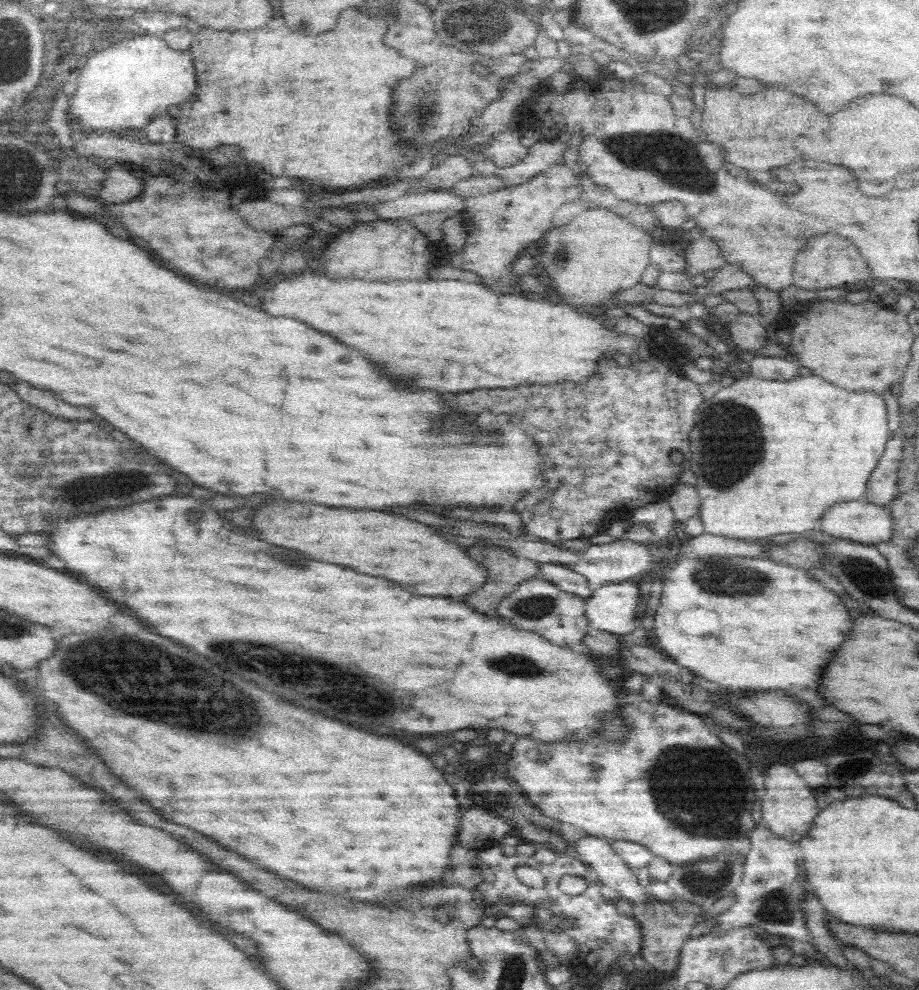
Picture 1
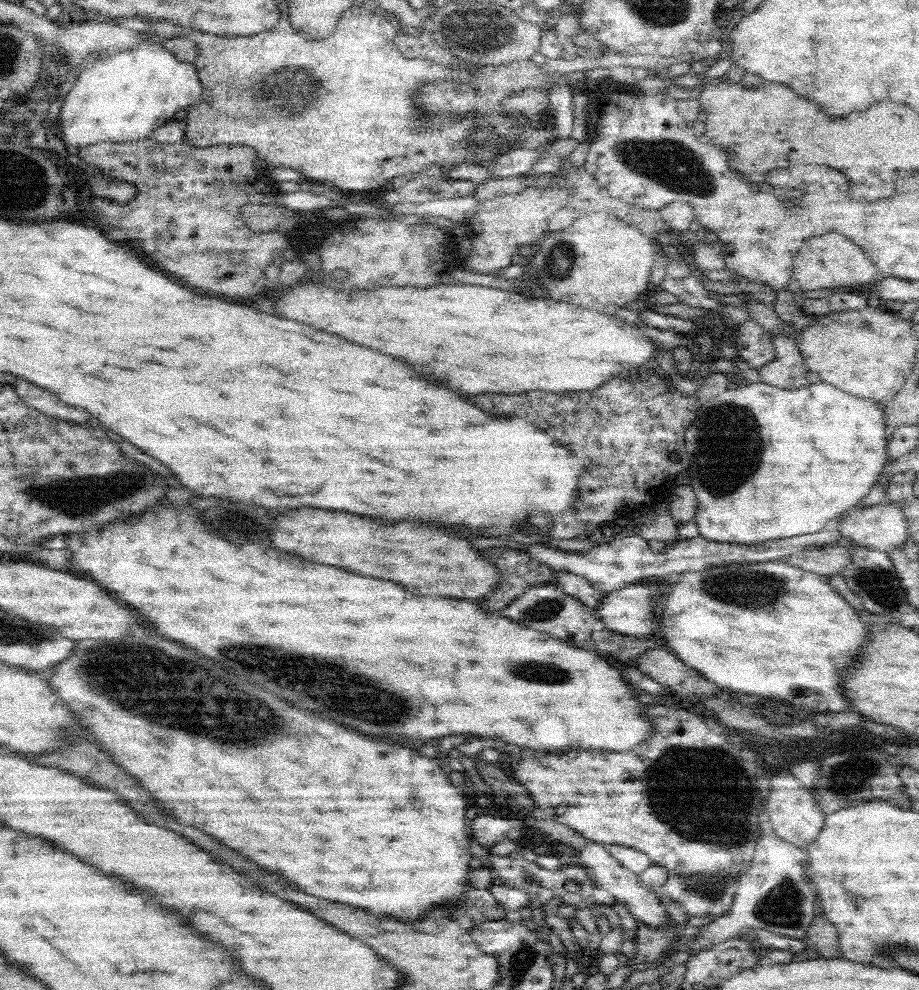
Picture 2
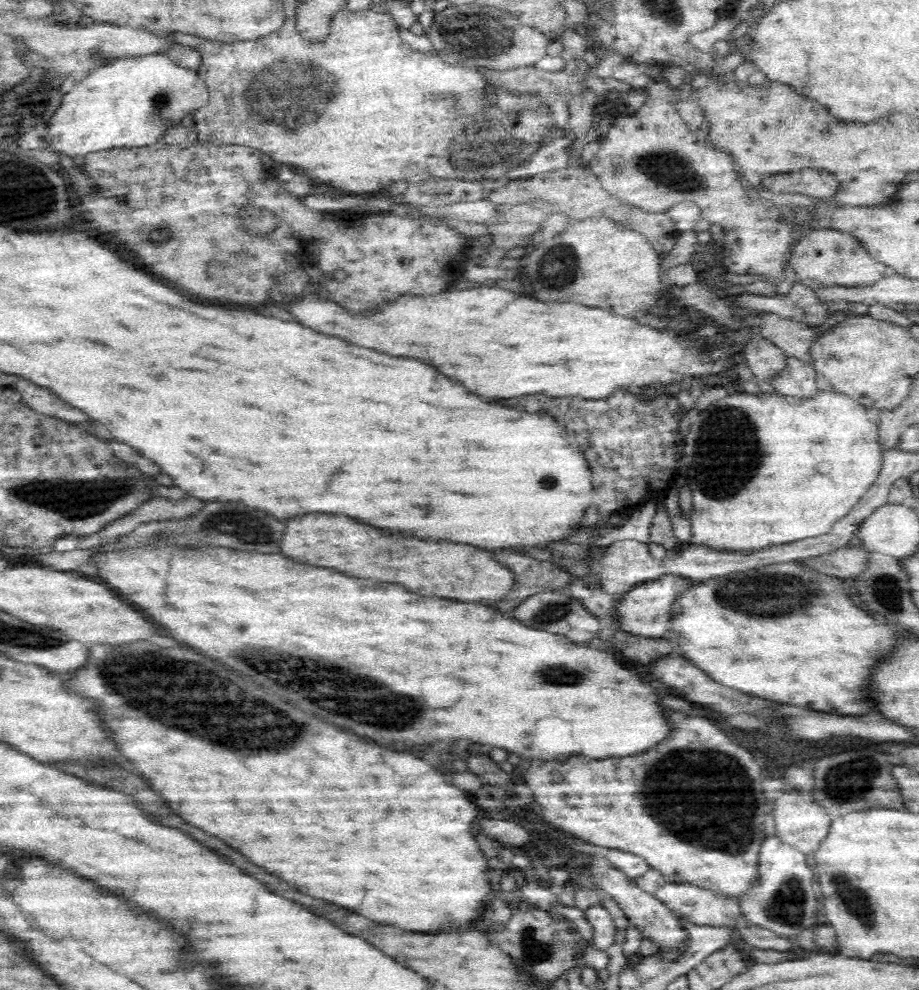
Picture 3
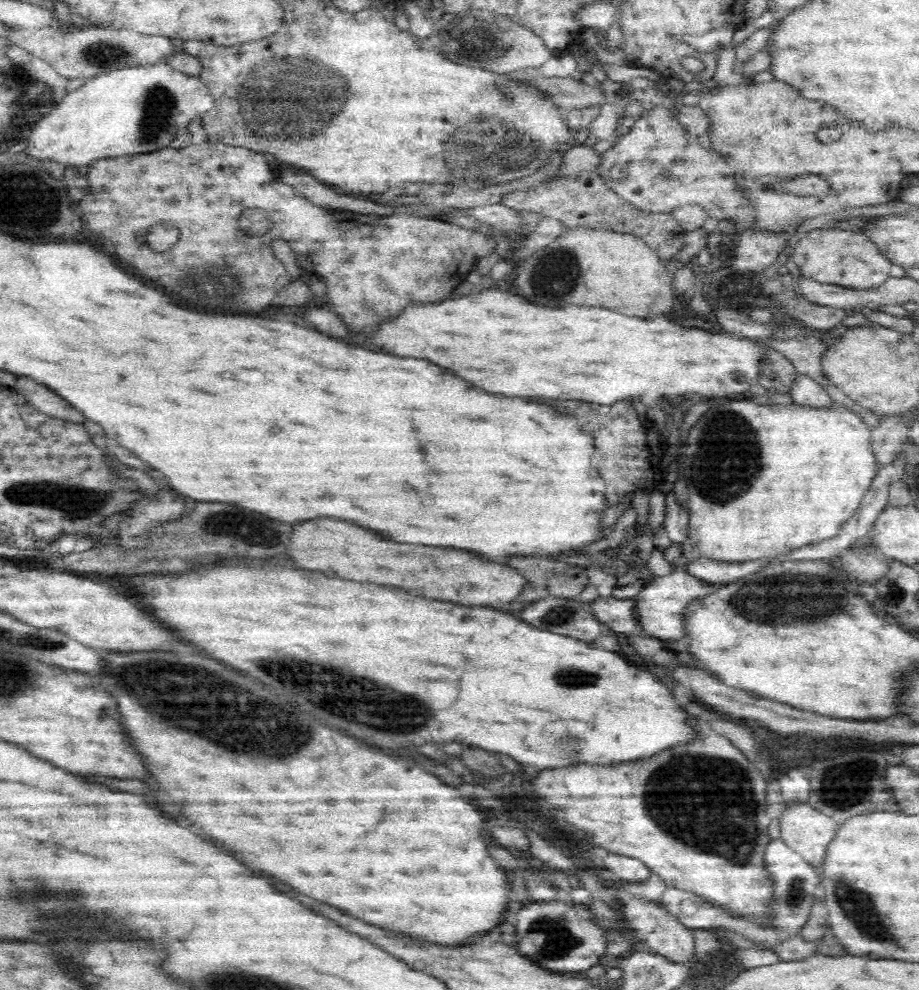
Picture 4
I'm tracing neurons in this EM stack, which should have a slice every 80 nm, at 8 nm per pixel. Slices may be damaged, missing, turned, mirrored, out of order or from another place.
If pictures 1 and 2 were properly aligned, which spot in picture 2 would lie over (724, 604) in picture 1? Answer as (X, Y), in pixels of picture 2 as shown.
(724, 604)

